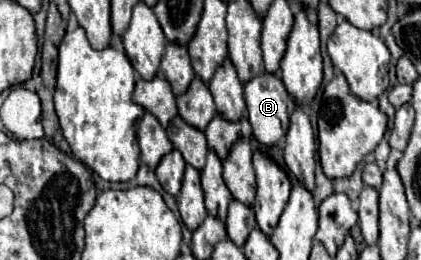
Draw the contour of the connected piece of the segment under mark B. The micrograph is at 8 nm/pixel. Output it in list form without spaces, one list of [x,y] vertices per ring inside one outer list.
[[[261,74],[245,84],[245,102],[247,102],[247,118],[253,128],[253,136],[263,146],[277,146],[289,128],[289,110],[293,108],[291,96],[287,94],[283,82],[275,74]]]

